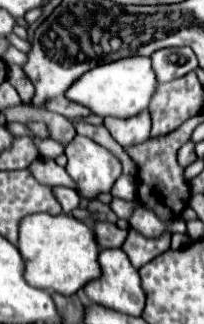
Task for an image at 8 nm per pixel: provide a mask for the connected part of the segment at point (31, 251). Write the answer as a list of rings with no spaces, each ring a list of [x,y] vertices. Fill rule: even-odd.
[[[34,213],[22,217],[18,225],[18,251],[24,261],[24,277],[28,285],[50,289],[60,295],[74,295],[90,279],[100,275],[98,245],[90,225],[70,215]]]

